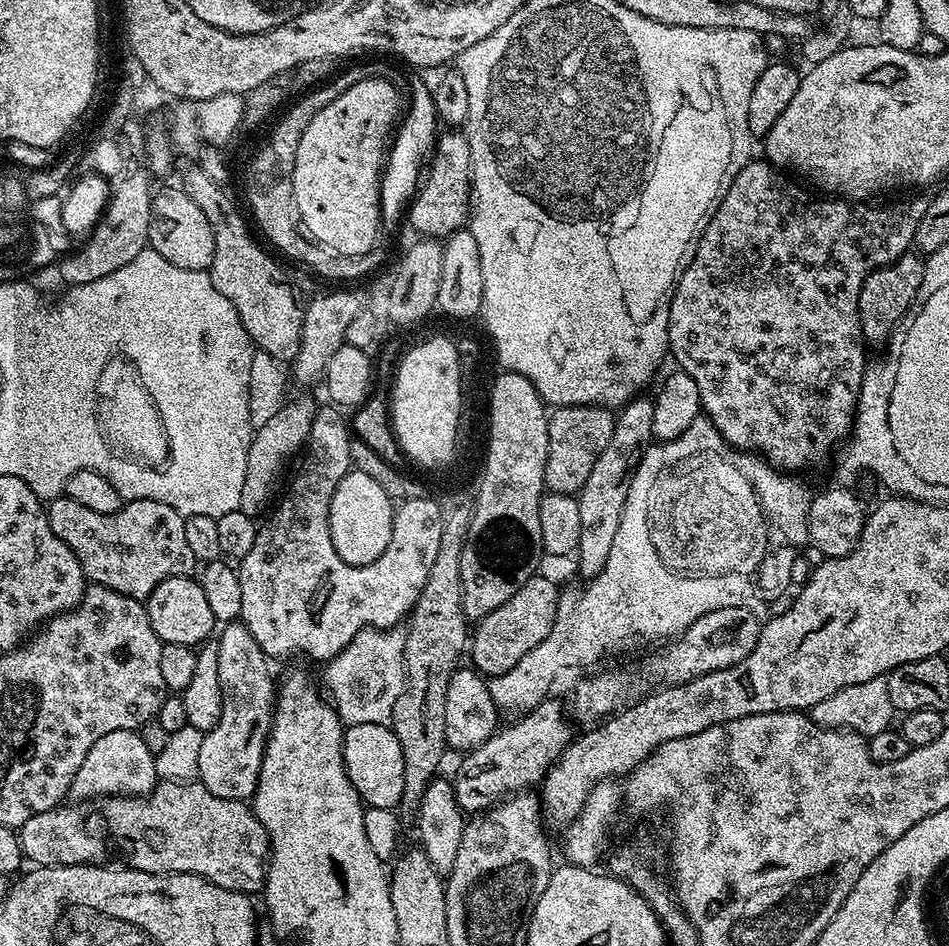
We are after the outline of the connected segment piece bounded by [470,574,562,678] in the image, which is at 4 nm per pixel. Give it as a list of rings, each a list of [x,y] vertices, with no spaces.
[[[537,574],[525,584],[498,610],[490,610],[486,618],[482,618],[470,636],[471,667],[485,677],[491,678],[504,674],[510,666],[518,666],[525,654],[530,654],[538,642],[542,642],[549,634],[556,621],[562,588],[548,576]]]

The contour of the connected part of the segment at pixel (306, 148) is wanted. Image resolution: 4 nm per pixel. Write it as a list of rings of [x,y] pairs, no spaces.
[[[373,78],[349,83],[348,89],[342,94],[338,94],[338,98],[334,98],[334,102],[330,102],[330,106],[318,110],[318,114],[314,114],[314,119],[310,121],[310,126],[306,126],[306,131],[302,133],[302,142],[298,142],[298,154],[294,158],[294,198],[298,206],[298,214],[300,215],[300,223],[303,231],[315,243],[325,248],[331,248],[332,251],[343,256],[361,256],[362,254],[373,251],[377,247],[376,235],[382,232],[380,215],[381,173],[385,167],[386,145],[389,143],[390,133],[397,123],[398,115],[396,116],[396,88],[390,81],[380,79]]]

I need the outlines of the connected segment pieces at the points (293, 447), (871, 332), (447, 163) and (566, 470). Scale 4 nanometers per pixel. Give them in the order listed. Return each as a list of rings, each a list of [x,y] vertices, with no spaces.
[[[310,398],[291,399],[264,426],[255,429],[250,450],[247,451],[246,475],[239,509],[250,517],[257,517],[268,502],[277,497],[279,486],[292,458],[301,453],[309,438],[318,404]]]
[[[905,254],[894,262],[874,270],[868,275],[866,282],[862,282],[862,294],[858,294],[860,329],[869,345],[880,343],[883,345],[892,333],[897,331],[898,325],[905,319],[909,309],[917,303],[920,287],[924,281],[924,266],[925,261],[919,255]]]
[[[460,130],[441,131],[431,153],[426,175],[411,198],[406,212],[407,223],[412,223],[413,230],[421,237],[447,238],[469,223],[471,202],[472,155],[468,137]]]
[[[578,404],[565,408],[555,407],[548,418],[548,453],[544,486],[549,492],[576,496],[586,486],[598,454],[606,450],[610,434],[614,434],[616,416],[613,409],[597,408],[595,404]]]

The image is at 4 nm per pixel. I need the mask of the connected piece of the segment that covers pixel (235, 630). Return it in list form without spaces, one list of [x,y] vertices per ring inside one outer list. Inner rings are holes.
[[[242,622],[228,624],[219,629],[214,642],[218,646],[218,682],[222,682],[222,718],[218,718],[218,726],[204,733],[202,746],[199,747],[197,777],[199,783],[210,790],[210,794],[218,794],[218,798],[251,801],[256,793],[258,778],[262,770],[264,747],[268,741],[268,732],[272,729],[272,713],[274,711],[274,695],[278,688],[272,684],[272,672],[268,669],[269,657],[265,656],[262,646],[254,642],[254,634]]]

